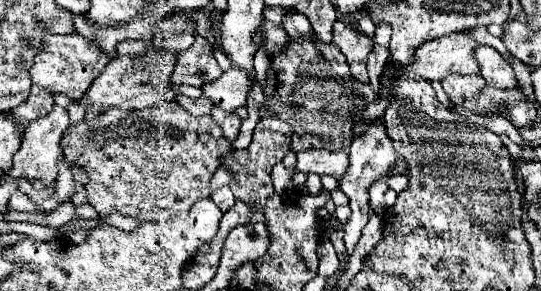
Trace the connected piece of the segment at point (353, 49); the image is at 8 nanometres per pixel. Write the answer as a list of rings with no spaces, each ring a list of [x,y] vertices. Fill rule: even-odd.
[[[338,20],[334,24],[334,44],[342,50],[342,54],[346,56],[350,68],[352,68],[352,76],[358,82],[368,84],[368,72],[366,72],[366,58],[372,50],[372,40],[366,38],[358,28],[344,24],[342,20]]]

